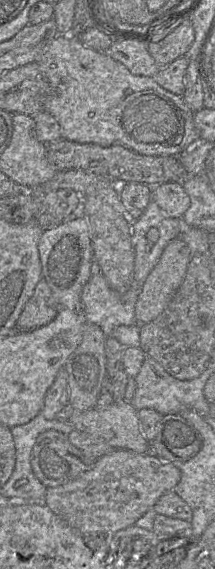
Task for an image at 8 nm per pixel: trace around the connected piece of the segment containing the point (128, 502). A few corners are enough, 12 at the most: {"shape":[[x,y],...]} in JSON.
{"shape":[[114,449],[46,489],[82,535],[135,525],[181,479],[152,452]]}

